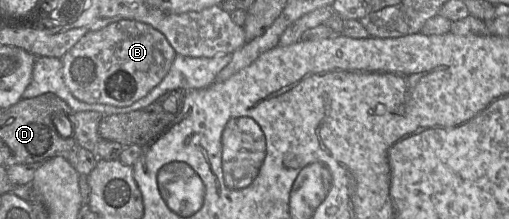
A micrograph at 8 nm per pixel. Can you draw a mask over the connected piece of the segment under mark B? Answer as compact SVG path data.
M124 19L88 32L61 59L64 82L75 98L86 103L125 107L157 86L175 57L175 50L160 31L149 24Z

